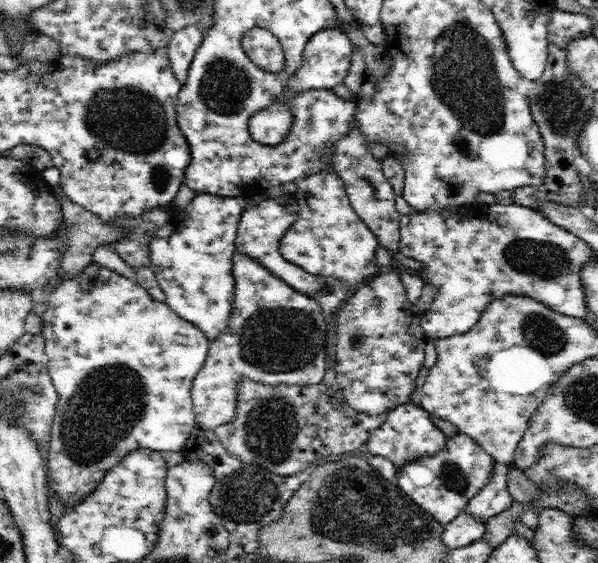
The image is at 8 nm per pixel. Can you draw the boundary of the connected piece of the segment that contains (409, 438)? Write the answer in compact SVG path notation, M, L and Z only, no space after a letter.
M407 402L388 412L385 423L371 432L366 444L369 453L385 456L385 459L393 462L398 471L405 464L411 464L413 460L435 456L437 452L441 452L445 448L446 438L445 434L432 422L430 414L421 407L421 404L413 405L413 403Z

